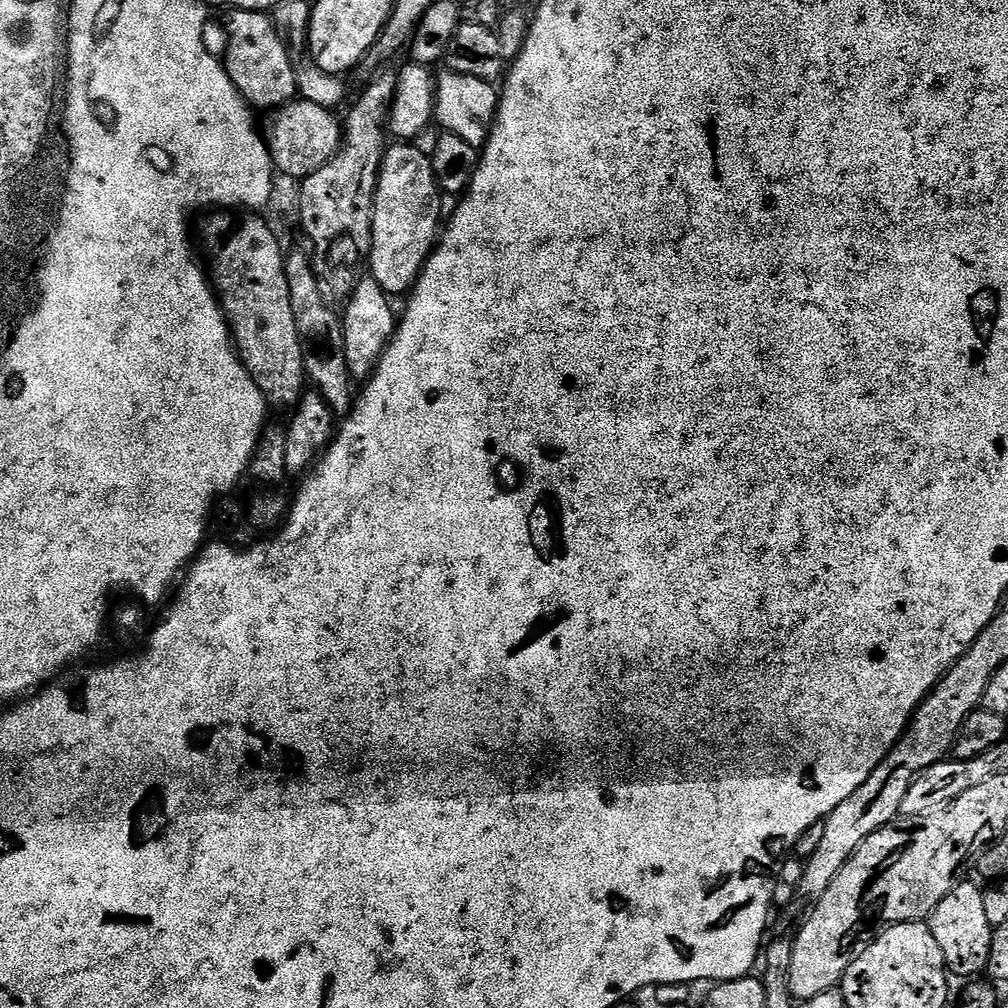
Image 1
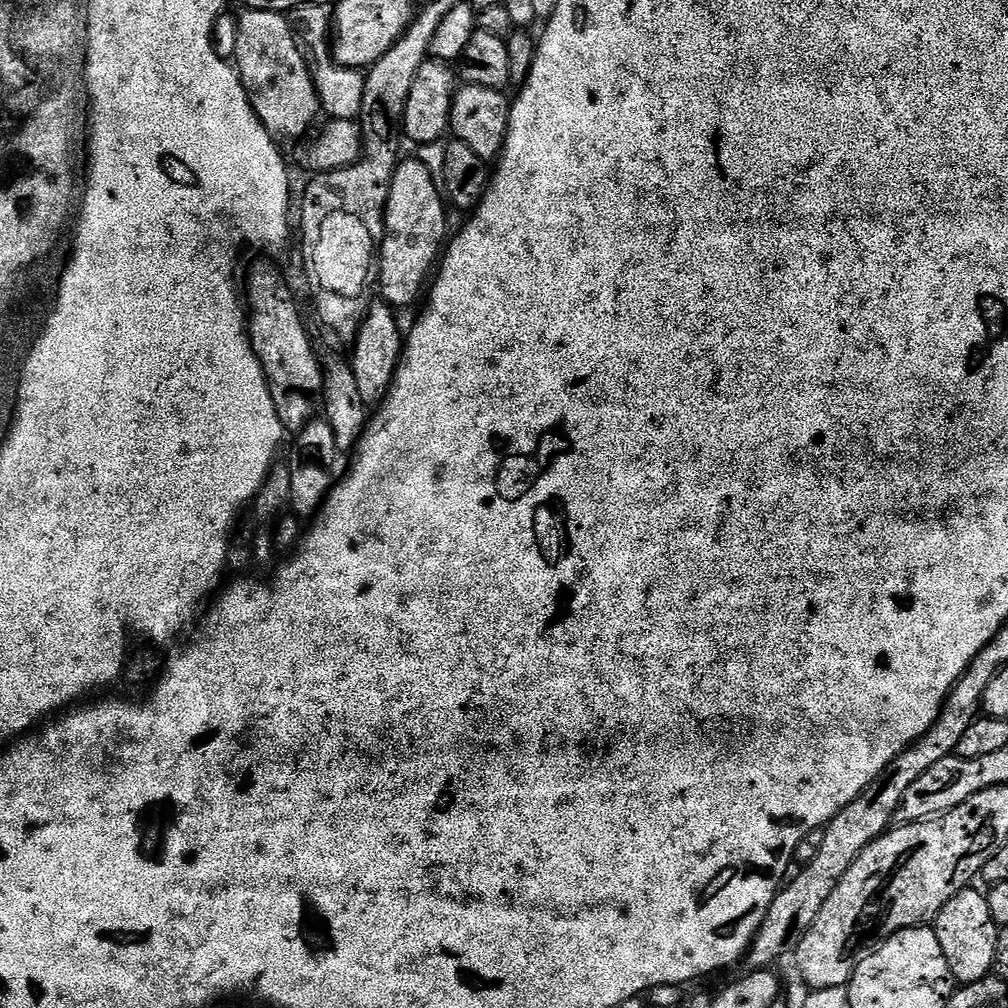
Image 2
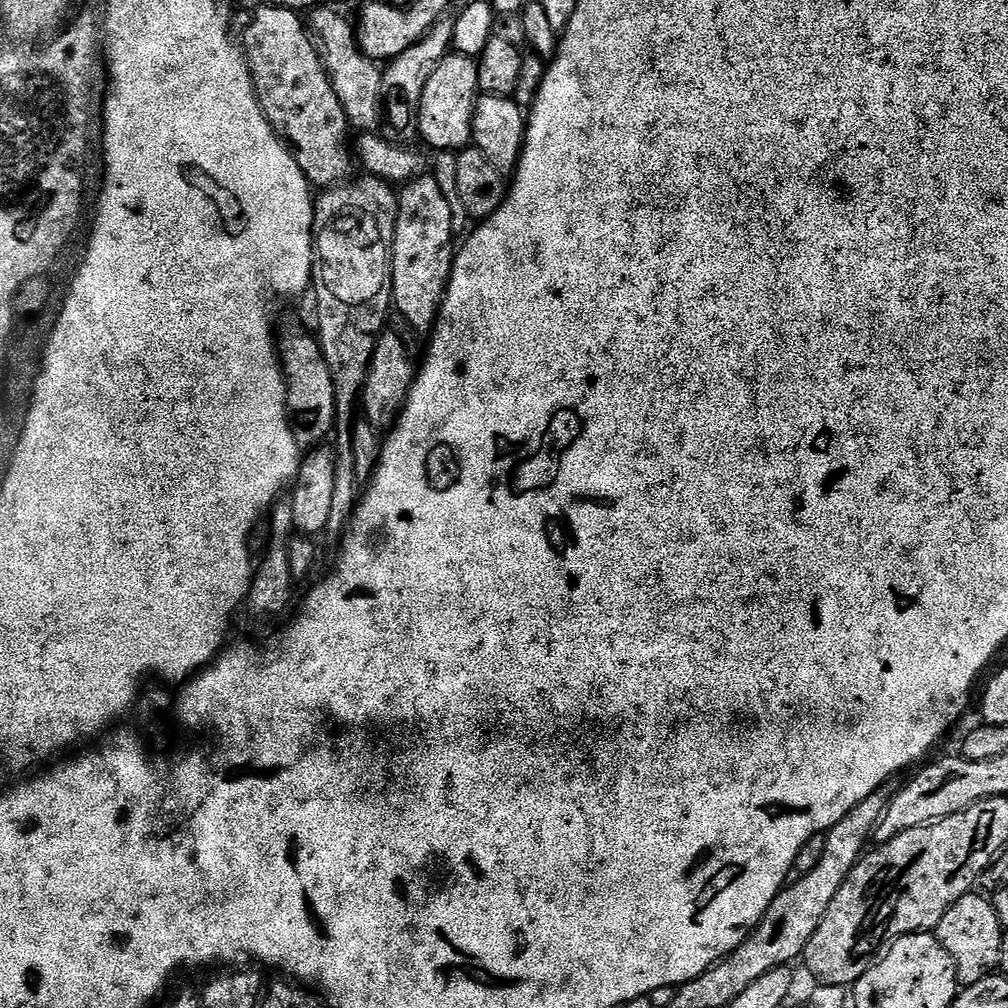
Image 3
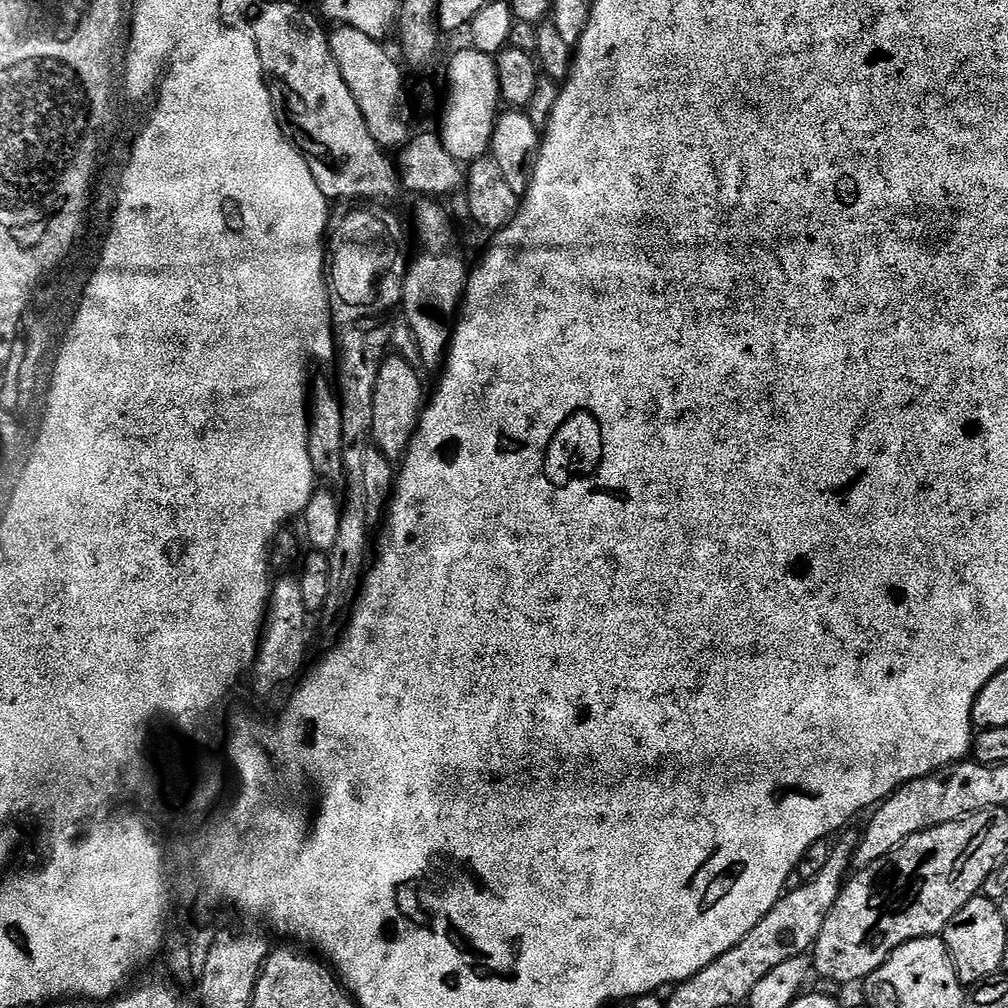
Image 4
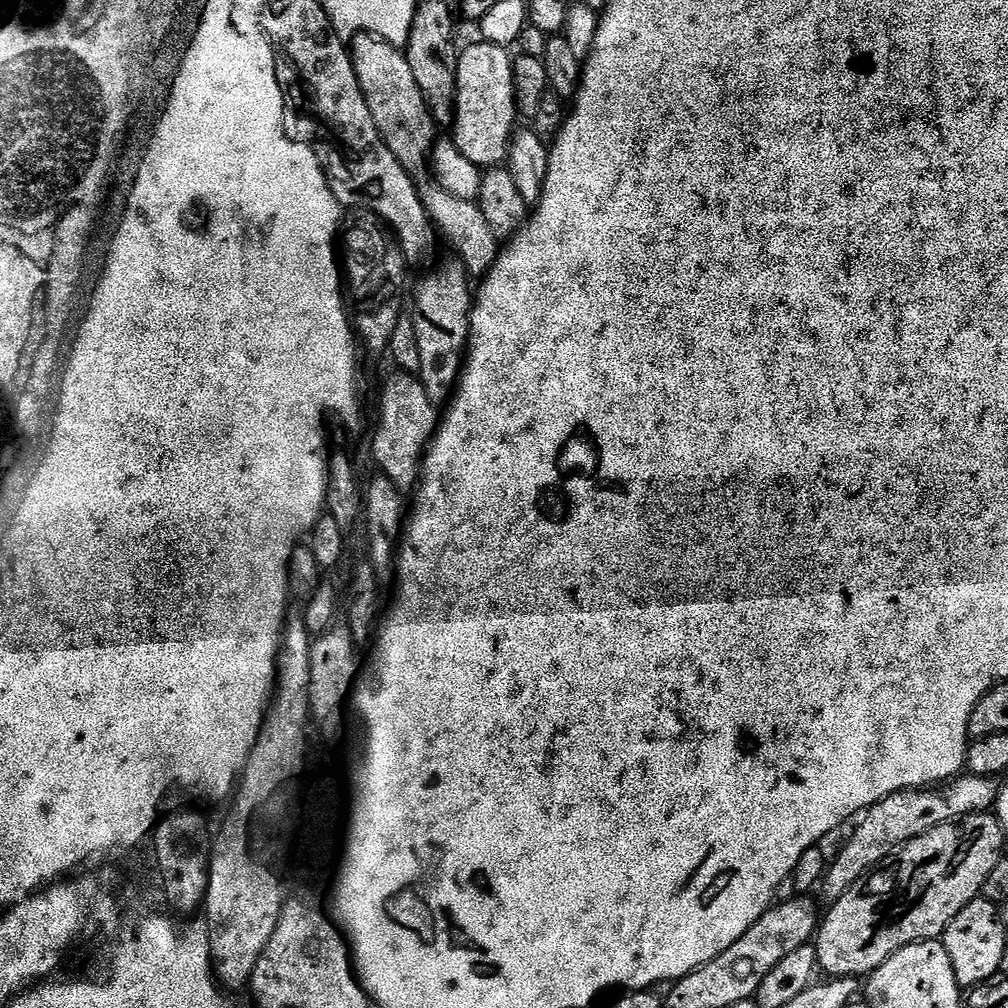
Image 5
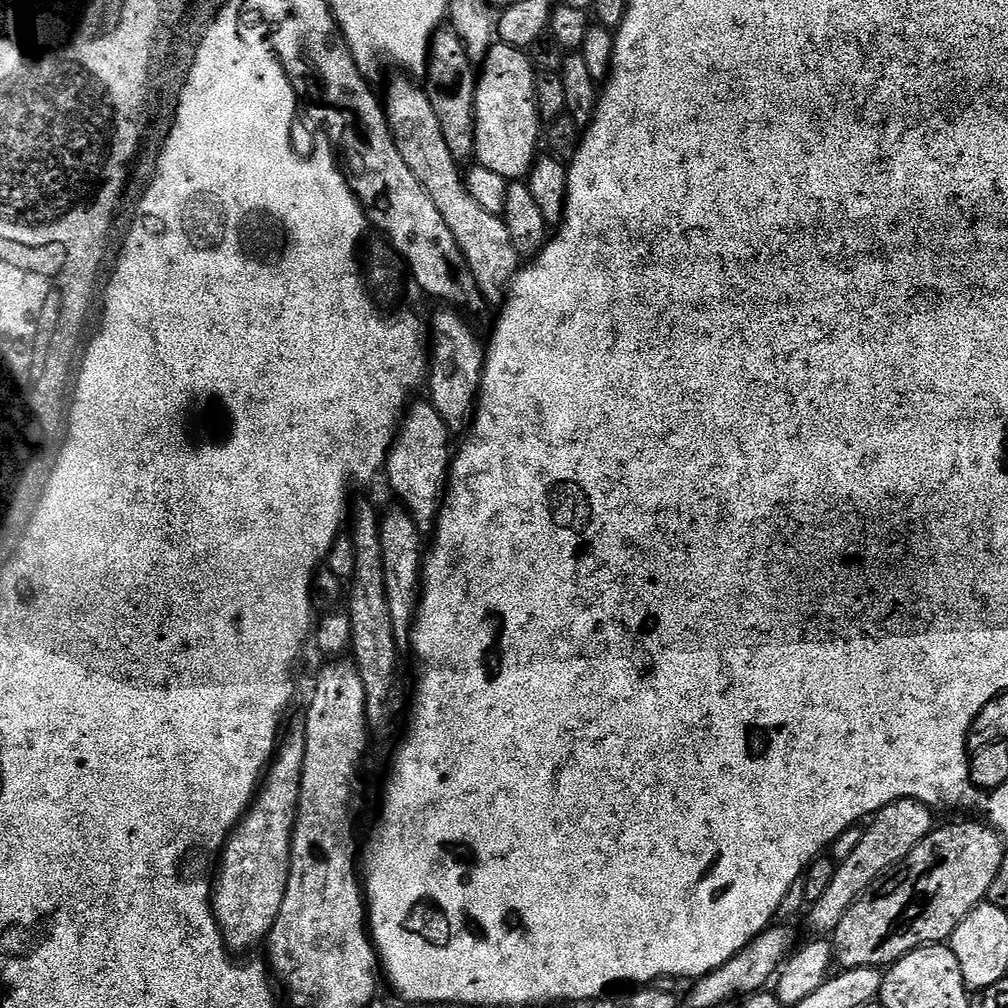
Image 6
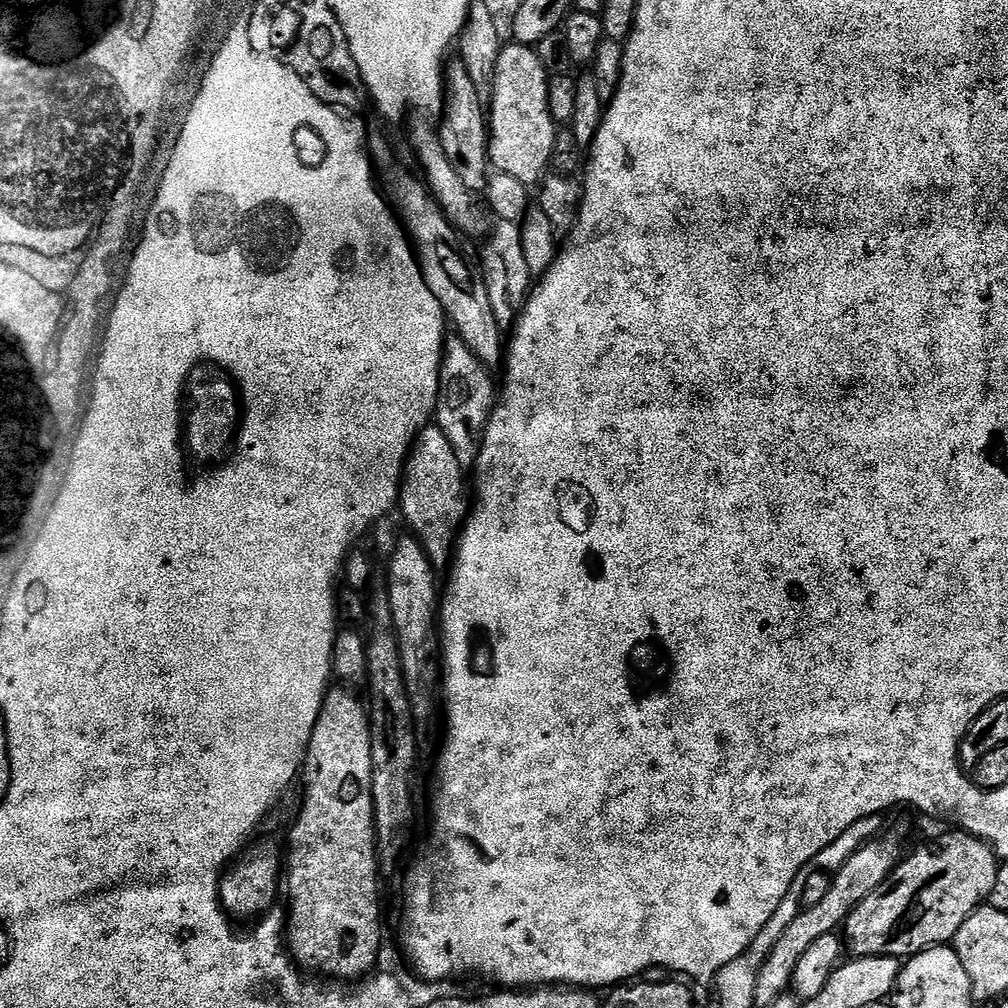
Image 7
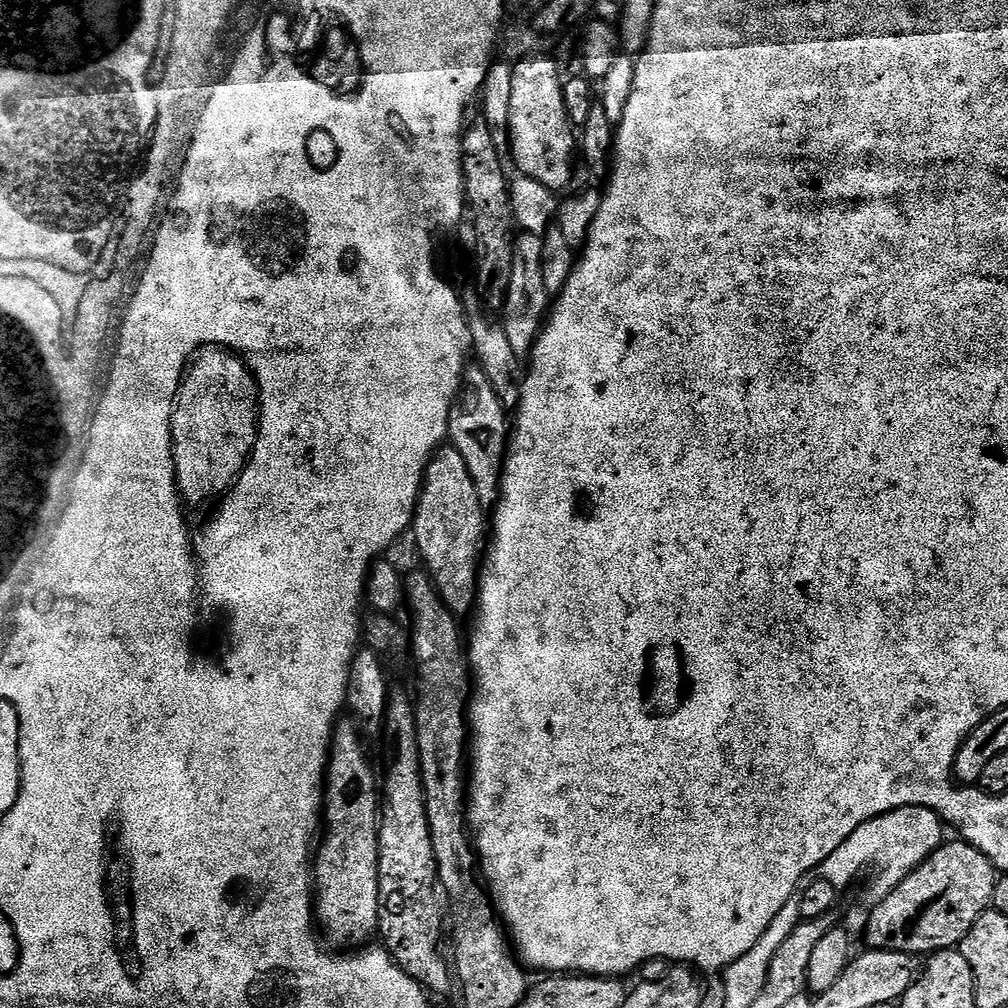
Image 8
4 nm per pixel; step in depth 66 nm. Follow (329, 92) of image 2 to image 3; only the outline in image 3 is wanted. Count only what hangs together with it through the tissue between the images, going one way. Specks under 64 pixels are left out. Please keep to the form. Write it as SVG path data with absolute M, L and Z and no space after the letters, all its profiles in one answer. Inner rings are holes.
M321 6L311 9L306 16L306 27L308 35L312 38L312 45L316 53L320 55L320 61L324 63L326 74L334 86L334 94L338 94L338 102L342 102L342 110L346 114L349 125L353 129L363 132L375 133L382 124L382 101L384 98L384 87L382 86L382 68L375 60L365 56L356 42L353 21L348 21L340 12L332 8Z

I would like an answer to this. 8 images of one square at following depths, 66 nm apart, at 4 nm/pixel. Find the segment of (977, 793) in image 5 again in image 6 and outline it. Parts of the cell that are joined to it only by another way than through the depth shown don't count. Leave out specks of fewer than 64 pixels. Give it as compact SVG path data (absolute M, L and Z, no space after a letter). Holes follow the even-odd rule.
M895 800L886 806L882 806L882 810L878 810L876 815L867 821L868 829L865 827L861 831L858 846L854 846L854 850L850 850L850 854L843 857L835 865L835 872L830 878L829 886L823 891L822 898L818 898L817 901L810 904L808 908L808 924L816 931L813 933L831 934L835 932L838 922L842 922L844 911L872 885L872 881L879 880L889 870L899 866L908 857L910 850L914 850L914 846L918 846L918 842L922 842L922 838L926 838L934 831L932 816L934 816L933 809L917 800Z

